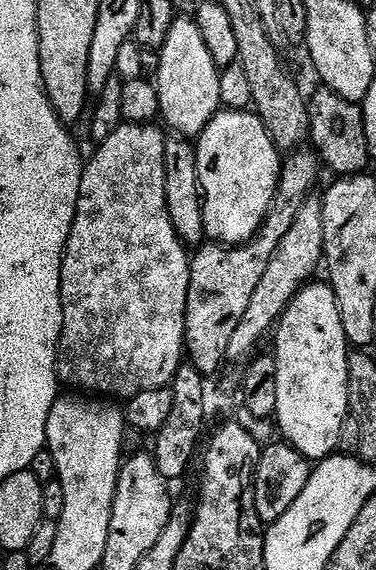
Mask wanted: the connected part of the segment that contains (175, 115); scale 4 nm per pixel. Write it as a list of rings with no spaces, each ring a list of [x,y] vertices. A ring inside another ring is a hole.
[[[179,18],[172,23],[165,42],[158,49],[160,66],[153,72],[155,93],[159,99],[159,116],[179,138],[198,138],[221,108],[220,69],[208,54],[201,30],[194,19]]]

